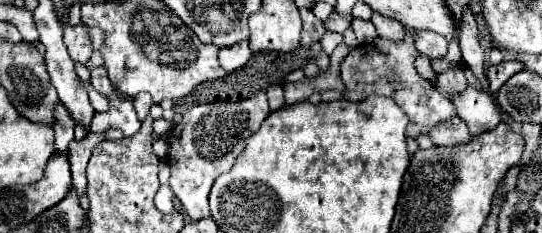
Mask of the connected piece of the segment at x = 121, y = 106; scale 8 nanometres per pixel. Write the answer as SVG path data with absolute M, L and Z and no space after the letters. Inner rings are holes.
M113 90L109 96L109 110L107 112L97 112L91 122L91 132L105 132L109 128L121 128L125 136L133 136L141 128L141 120L135 114L133 108L133 98L127 96L125 92Z

